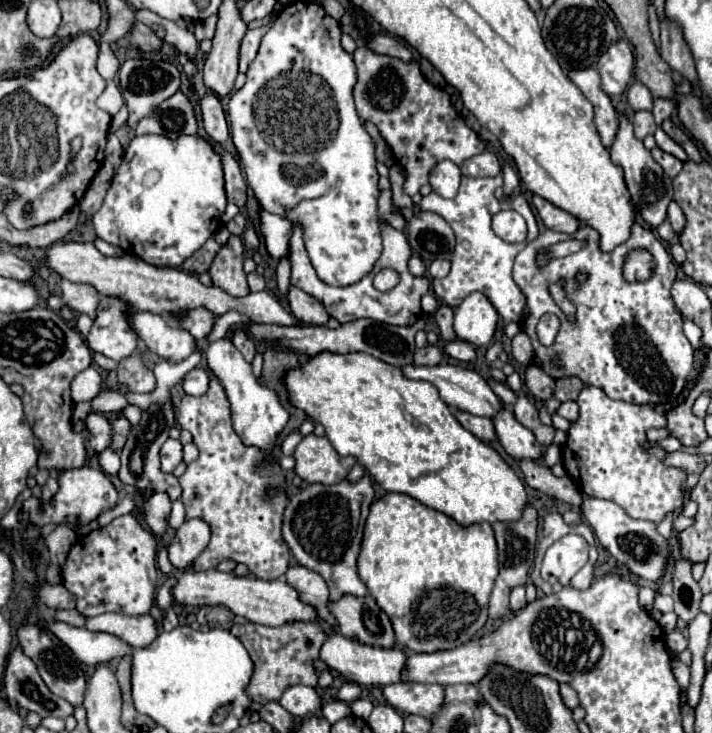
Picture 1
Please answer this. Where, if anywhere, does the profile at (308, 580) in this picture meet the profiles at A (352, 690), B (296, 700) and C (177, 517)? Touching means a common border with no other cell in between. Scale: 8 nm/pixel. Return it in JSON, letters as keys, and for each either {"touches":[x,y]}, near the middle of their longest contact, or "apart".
{"A":"apart","B":"apart","C":"apart"}

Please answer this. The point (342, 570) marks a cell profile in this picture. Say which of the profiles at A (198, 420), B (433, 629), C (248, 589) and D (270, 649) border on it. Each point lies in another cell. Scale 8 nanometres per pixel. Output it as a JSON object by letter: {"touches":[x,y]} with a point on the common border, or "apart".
{"A":{"touches":[281,528]},"B":{"touches":[357,569]},"C":"apart","D":"apart"}

